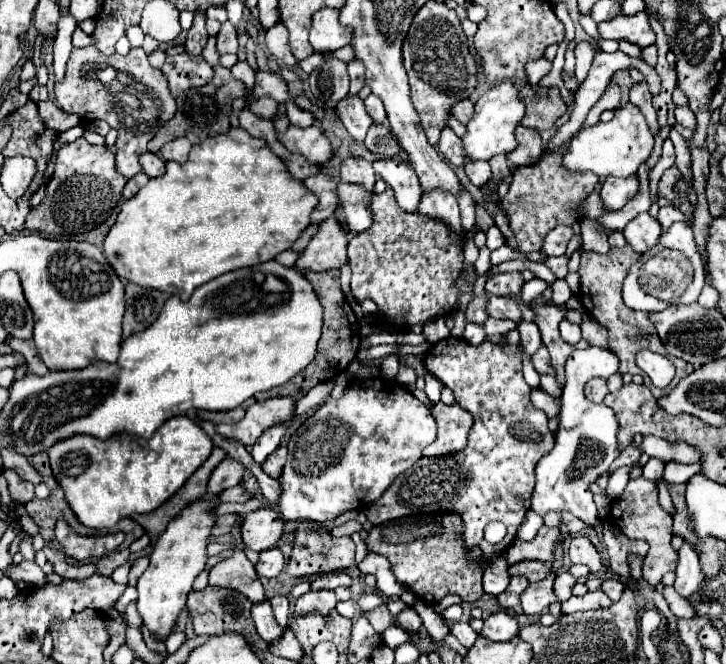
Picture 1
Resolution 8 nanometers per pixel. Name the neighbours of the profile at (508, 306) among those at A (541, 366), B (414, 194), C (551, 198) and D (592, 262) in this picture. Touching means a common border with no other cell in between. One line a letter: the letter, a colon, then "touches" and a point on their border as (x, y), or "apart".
A: apart
B: apart
C: apart
D: apart

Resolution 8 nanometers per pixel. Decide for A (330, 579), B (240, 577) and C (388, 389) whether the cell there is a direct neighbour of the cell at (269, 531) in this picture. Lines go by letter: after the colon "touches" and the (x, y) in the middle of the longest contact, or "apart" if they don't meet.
A: apart
B: touches (241, 535)
C: touches (278, 514)

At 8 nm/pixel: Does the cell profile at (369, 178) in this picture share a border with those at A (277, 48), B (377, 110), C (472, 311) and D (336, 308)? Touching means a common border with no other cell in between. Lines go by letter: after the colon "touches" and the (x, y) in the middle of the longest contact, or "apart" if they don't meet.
A: apart
B: apart
C: apart
D: apart

